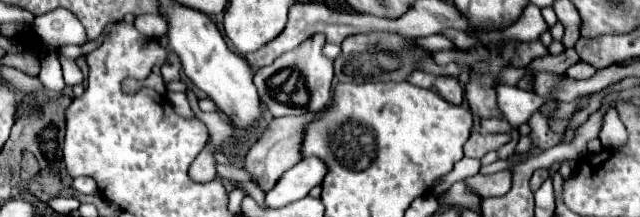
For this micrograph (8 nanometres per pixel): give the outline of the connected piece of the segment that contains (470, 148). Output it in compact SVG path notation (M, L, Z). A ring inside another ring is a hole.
M473 133L467 143L463 145L463 153L465 157L475 157L481 159L485 153L499 149L501 145L509 143L511 135L509 133L495 133L495 135L481 135L481 133Z

